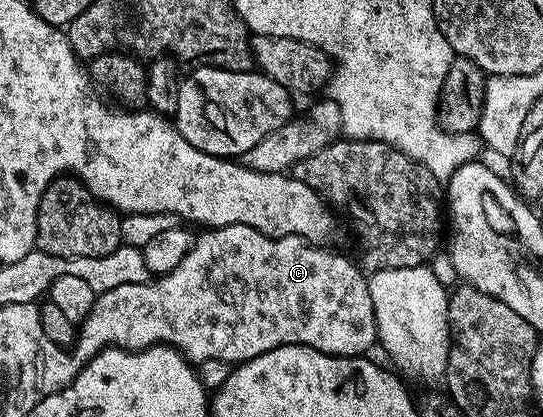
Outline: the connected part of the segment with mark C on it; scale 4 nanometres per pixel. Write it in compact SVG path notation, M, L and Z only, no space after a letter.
M245 225L201 233L204 234L195 238L182 263L170 272L143 285L127 283L97 296L78 329L92 333L92 337L78 337L78 347L84 355L95 355L105 347L139 351L152 345L170 345L193 363L206 359L243 363L287 345L314 347L335 357L358 357L377 344L368 277L355 260L347 261L342 254L331 253L328 247L313 245L300 237L267 237Z

